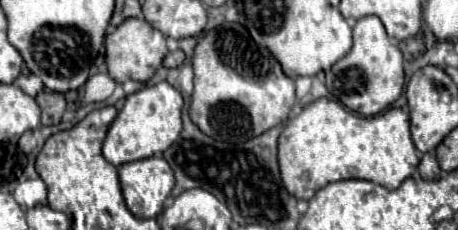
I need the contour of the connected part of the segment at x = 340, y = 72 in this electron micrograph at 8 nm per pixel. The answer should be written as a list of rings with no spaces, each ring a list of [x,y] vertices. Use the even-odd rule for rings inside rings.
[[[361,18],[353,28],[353,48],[345,58],[333,64],[333,74],[335,98],[361,116],[375,116],[385,112],[403,92],[403,54],[389,42],[379,18]]]

